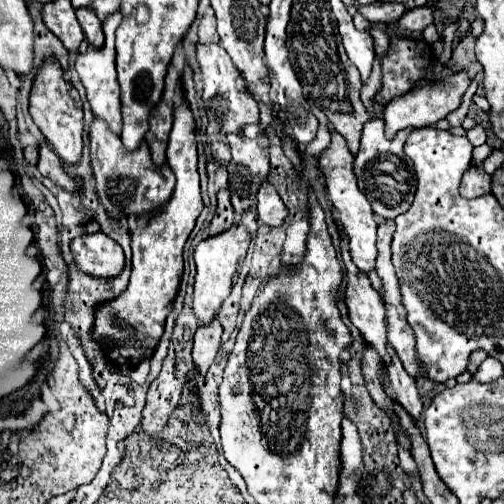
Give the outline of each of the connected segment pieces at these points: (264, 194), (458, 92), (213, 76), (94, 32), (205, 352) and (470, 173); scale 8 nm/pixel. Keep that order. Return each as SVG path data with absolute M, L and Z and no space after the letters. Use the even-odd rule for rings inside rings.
M264 181L260 185L256 199L258 199L256 209L258 209L258 219L260 221L264 221L266 225L272 225L272 227L278 227L278 225L284 223L284 219L288 217L288 209L282 203L276 189L268 181Z
M456 71L452 77L448 77L440 85L436 85L436 83L418 85L418 87L410 89L408 93L392 99L388 105L384 105L384 123L386 123L388 139L392 139L400 129L406 129L406 127L418 127L420 129L420 127L428 127L428 125L434 125L440 119L444 119L450 111L460 107L468 85L470 85L468 75L464 71Z
M198 45L198 61L202 67L204 75L204 105L206 105L206 115L208 115L208 143L212 149L212 157L218 165L228 165L230 161L230 149L226 143L228 133L240 133L240 127L246 123L258 123L260 121L260 111L258 103L246 93L246 83L228 59L228 53L220 45Z
M82 7L82 9L76 9L76 17L78 17L80 27L86 35L86 41L92 43L94 47L102 47L104 45L104 33L102 33L102 23L96 17L96 13L88 7Z
M216 317L208 325L204 325L204 323L198 325L198 331L194 335L192 355L194 355L196 369L200 373L206 373L210 363L214 361L214 357L216 357L216 353L220 349L220 337L222 337L222 325L220 325L220 321Z
M473 160L472 167L462 177L460 195L466 199L480 197L484 193L490 193L490 185L492 185L492 179L490 179L490 175L486 175L483 162Z

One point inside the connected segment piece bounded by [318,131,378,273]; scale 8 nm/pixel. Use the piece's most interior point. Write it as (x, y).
(357, 218)

